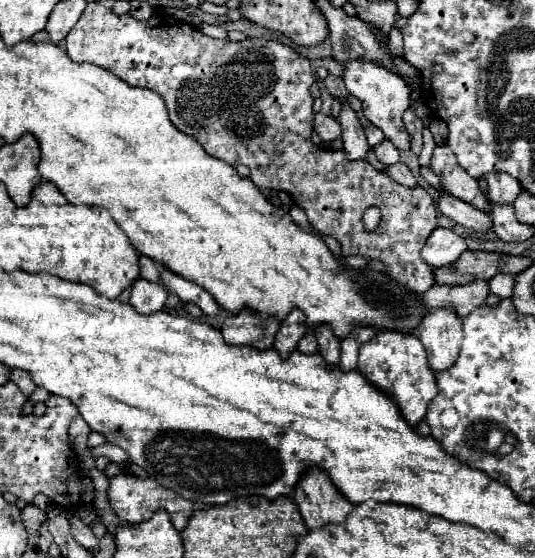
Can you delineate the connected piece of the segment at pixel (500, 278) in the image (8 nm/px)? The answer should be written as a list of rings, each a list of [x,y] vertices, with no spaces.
[[[498,274],[494,276],[488,286],[490,286],[490,292],[500,296],[500,298],[510,298],[512,292],[514,292],[514,278],[516,276],[510,276],[510,274]]]

